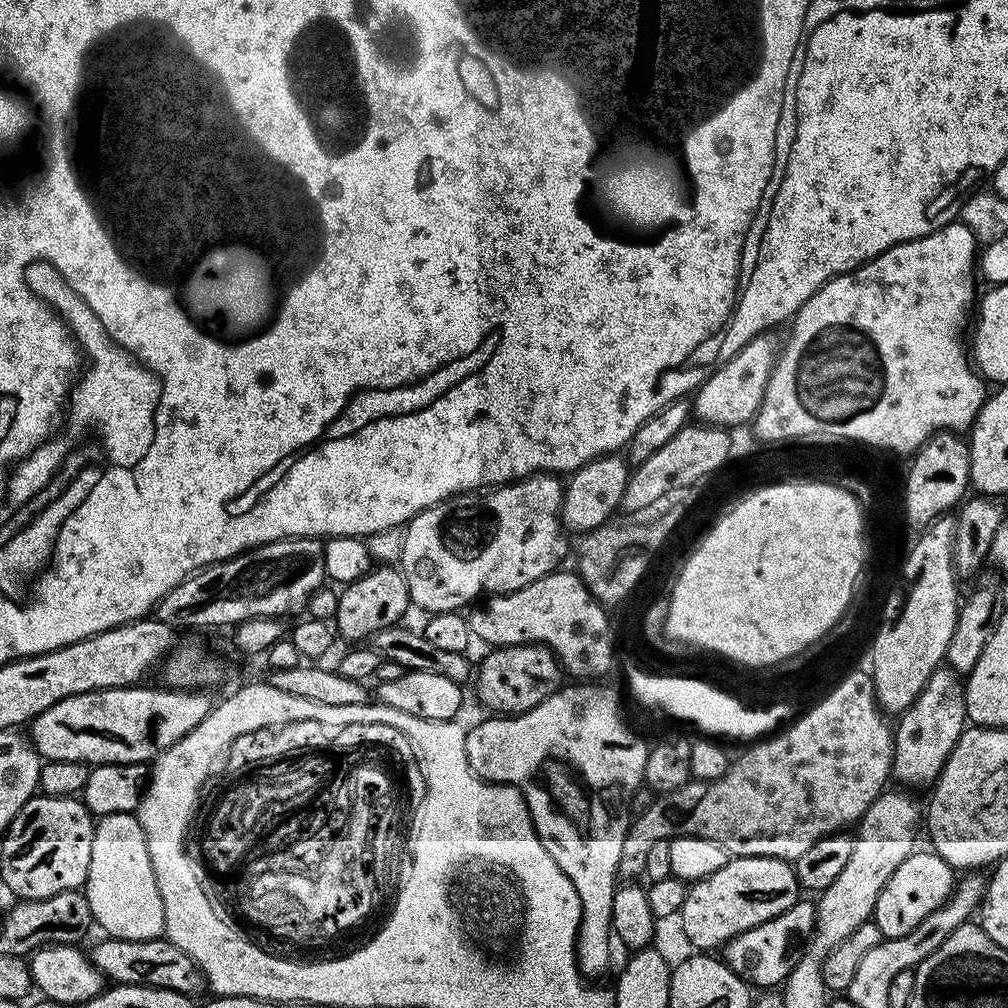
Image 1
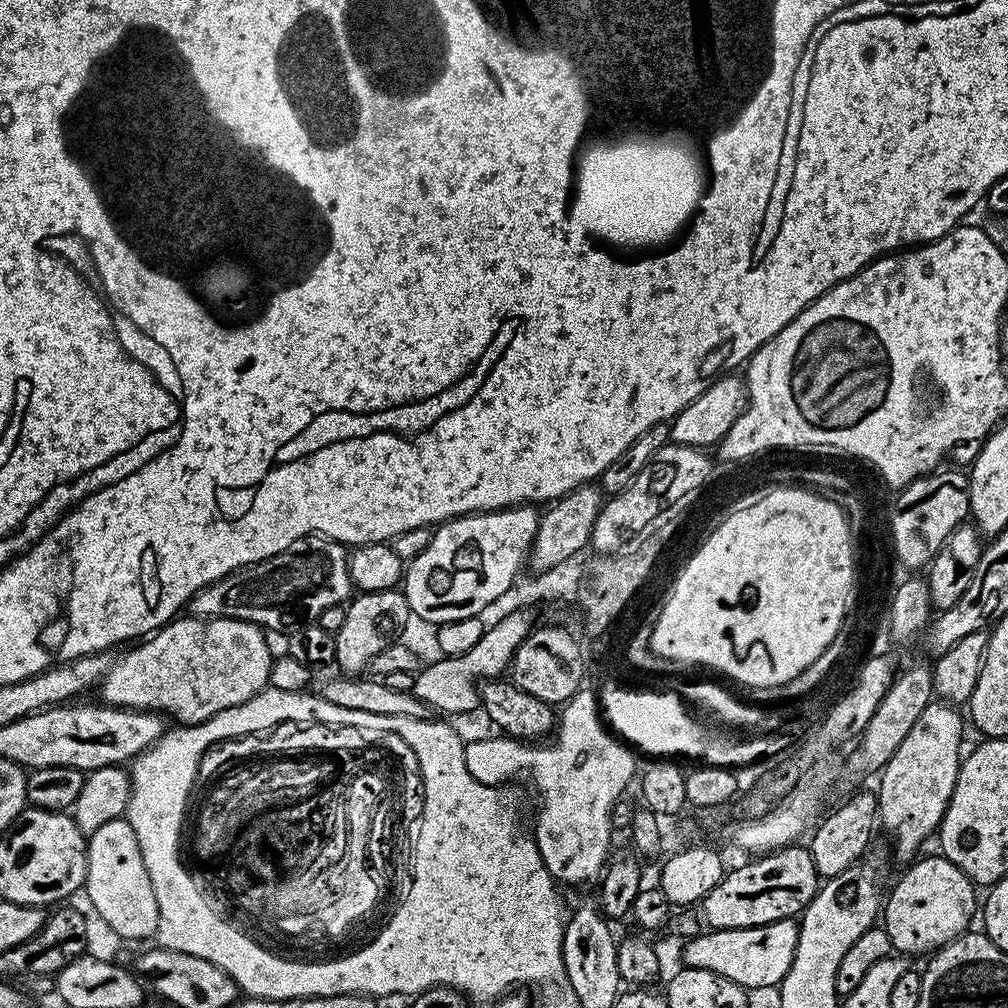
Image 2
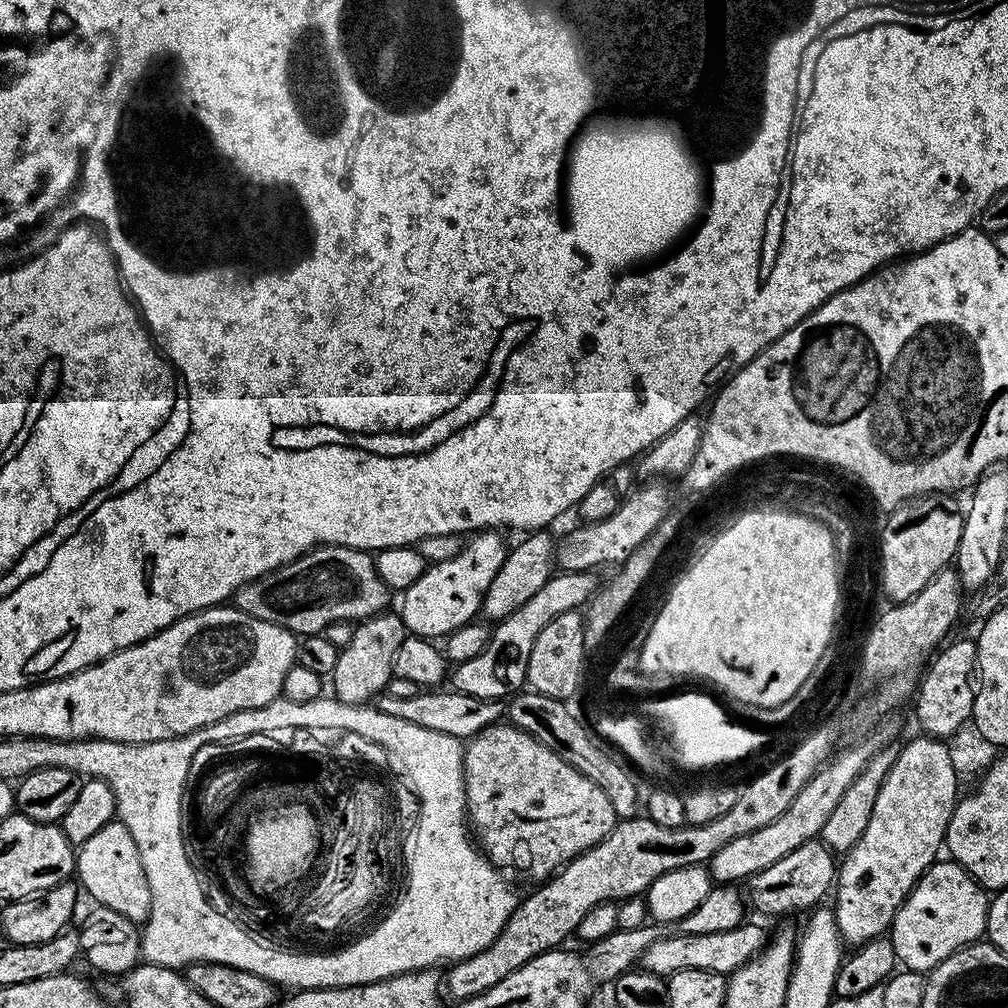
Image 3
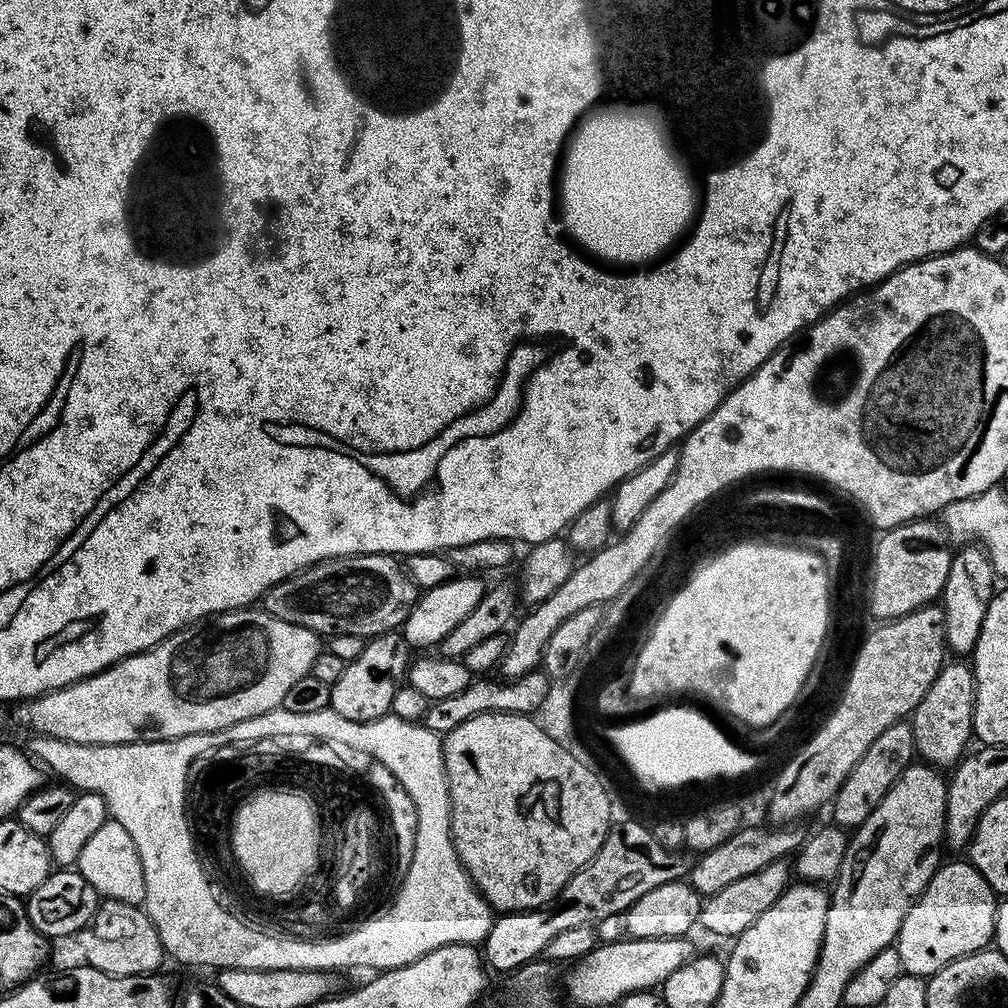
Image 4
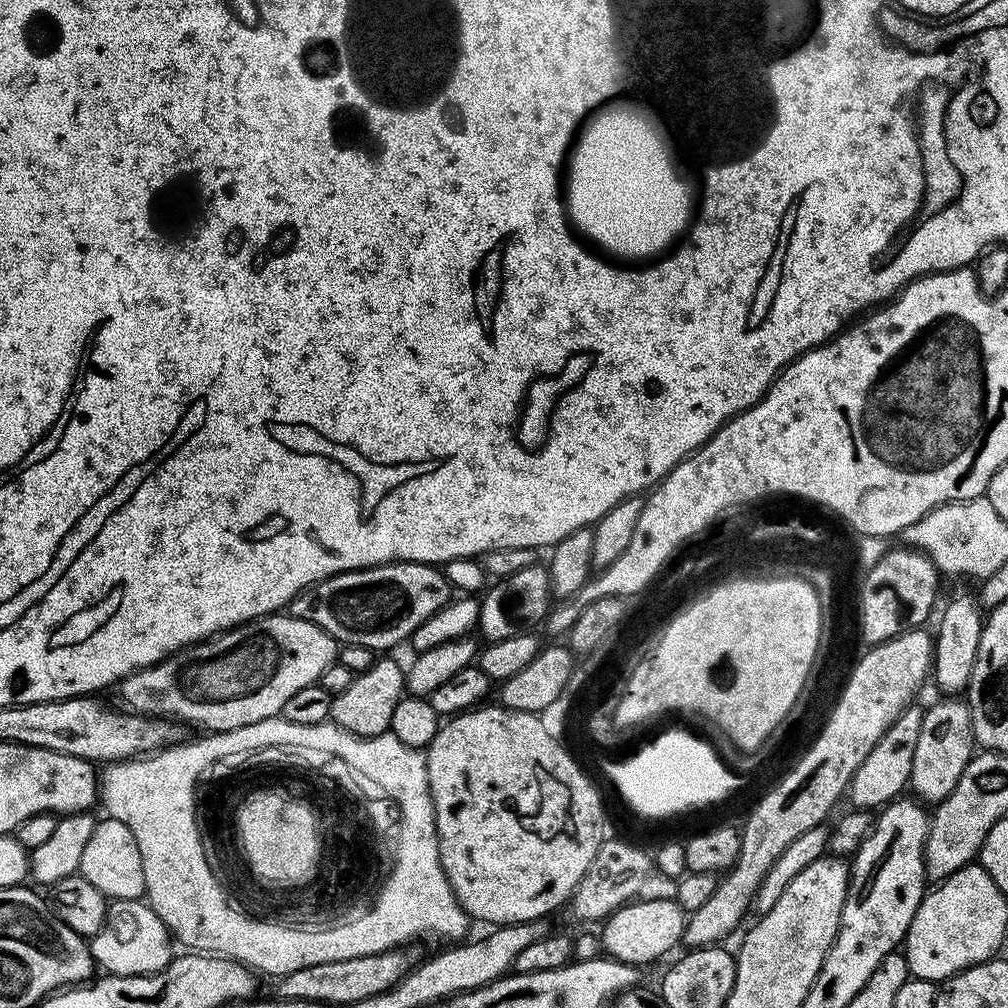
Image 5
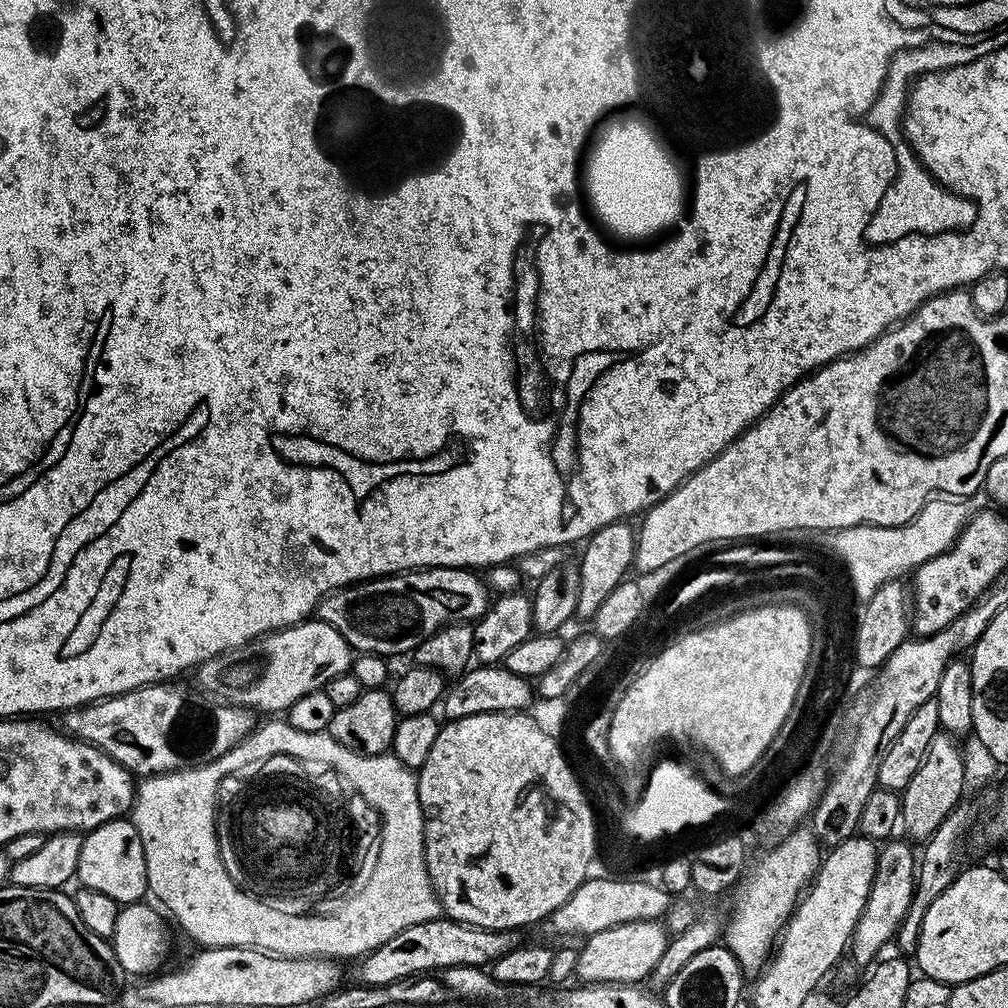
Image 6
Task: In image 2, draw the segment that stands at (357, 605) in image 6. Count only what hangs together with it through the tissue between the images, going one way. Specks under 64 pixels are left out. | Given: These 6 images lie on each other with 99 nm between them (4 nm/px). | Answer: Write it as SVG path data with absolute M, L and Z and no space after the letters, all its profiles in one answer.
M309 534L302 540L295 540L292 545L289 546L288 549L286 549L286 551L282 554L271 556L271 558L266 562L255 564L253 568L247 568L241 572L235 572L235 574L229 577L228 580L223 580L219 585L212 588L212 590L207 593L206 599L208 598L207 607L213 612L229 612L230 614L241 616L247 620L257 620L258 622L262 622L268 628L276 629L277 633L285 634L284 632L288 632L287 634L295 634L297 632L304 631L305 628L313 627L313 625L317 623L319 616L325 610L334 607L342 607L347 609L350 605L361 599L361 596L362 589L360 587L360 579L356 575L356 571L354 569L354 554L349 548L349 545L327 539L319 534Z

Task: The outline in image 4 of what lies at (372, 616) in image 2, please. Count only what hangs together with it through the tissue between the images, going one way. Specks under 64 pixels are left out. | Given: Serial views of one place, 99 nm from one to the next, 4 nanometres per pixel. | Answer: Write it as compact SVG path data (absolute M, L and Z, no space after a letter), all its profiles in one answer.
M399 631L371 637L362 652L345 663L338 682L331 684L330 707L350 722L370 722L389 715L394 694L405 683L409 663L410 649Z

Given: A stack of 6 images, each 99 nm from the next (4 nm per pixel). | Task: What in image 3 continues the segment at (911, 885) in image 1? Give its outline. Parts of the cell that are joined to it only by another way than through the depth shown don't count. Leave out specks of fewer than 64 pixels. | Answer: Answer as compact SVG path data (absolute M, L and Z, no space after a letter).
M934 863L924 871L892 919L890 939L894 954L909 972L931 972L959 948L977 943L988 927L989 893L962 865L947 863Z

